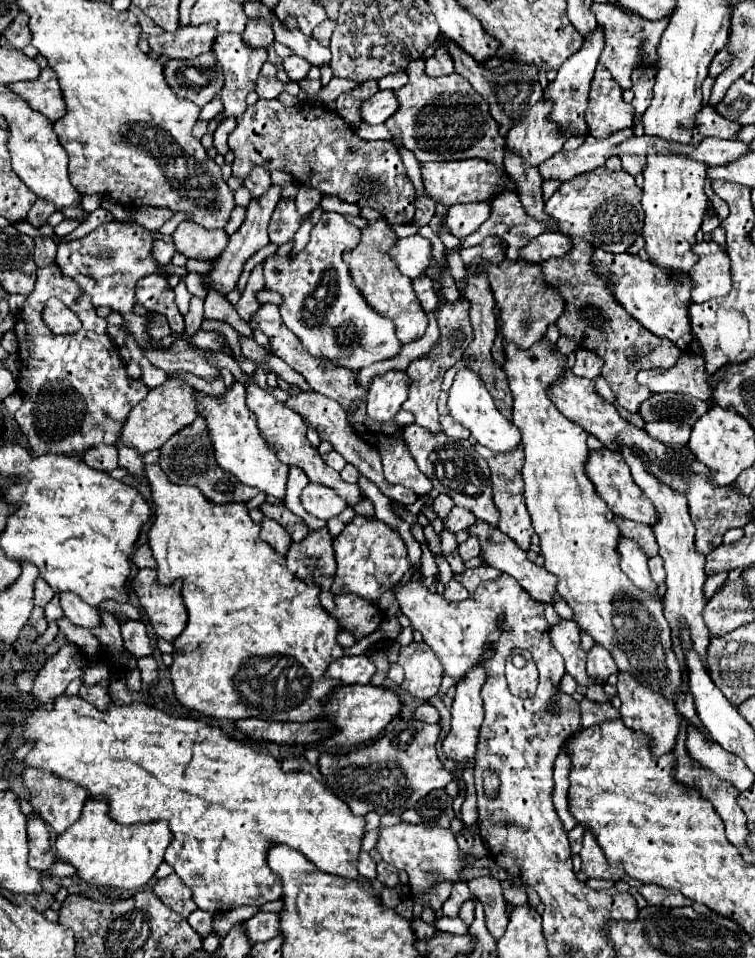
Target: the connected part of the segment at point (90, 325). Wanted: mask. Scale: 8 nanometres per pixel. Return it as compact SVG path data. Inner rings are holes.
M53 263L37 269L37 285L35 291L27 297L15 321L15 335L19 341L19 361L21 369L17 375L17 387L23 397L23 405L15 413L15 421L19 423L23 435L31 445L31 455L39 457L45 453L77 457L83 459L83 453L101 443L115 445L121 437L121 427L129 415L129 411L147 395L147 387L141 381L129 381L125 363L119 357L119 349L107 335L107 321L97 317L95 307L91 305L91 297L79 289L79 285L61 273L61 269ZM49 297L61 299L81 321L81 329L73 335L53 335L45 323L41 321L43 305Z

